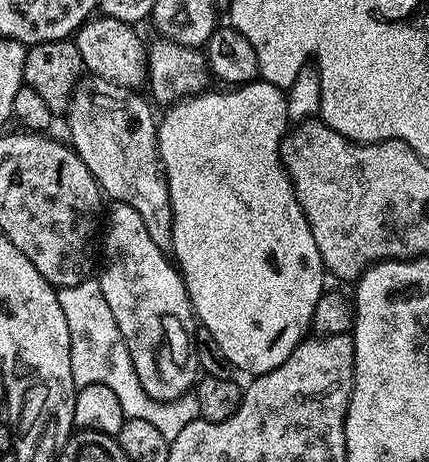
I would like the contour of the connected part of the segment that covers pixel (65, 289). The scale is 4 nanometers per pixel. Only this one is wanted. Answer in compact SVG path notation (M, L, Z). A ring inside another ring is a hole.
M85 280L73 286L62 286L57 289L58 304L62 304L62 316L66 316L66 328L70 328L70 368L72 369L73 387L90 384L106 384L114 396L118 396L118 404L122 404L125 418L147 420L154 424L162 436L172 443L186 428L186 424L200 417L198 400L195 393L189 392L172 402L156 402L143 391L138 376L135 375L134 364L130 352L127 351L118 323L106 304L99 281Z

